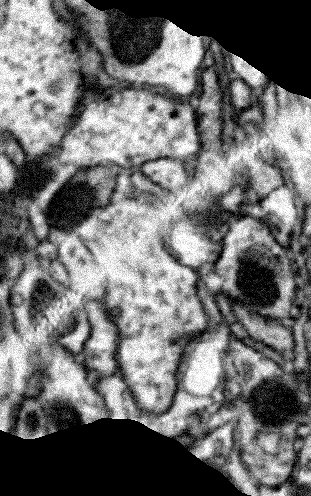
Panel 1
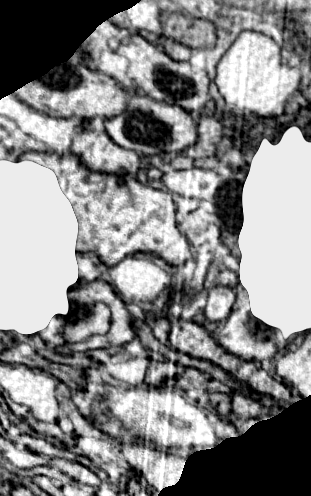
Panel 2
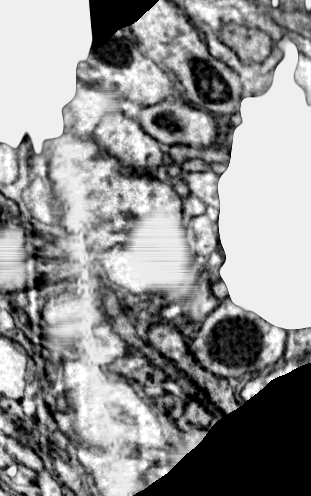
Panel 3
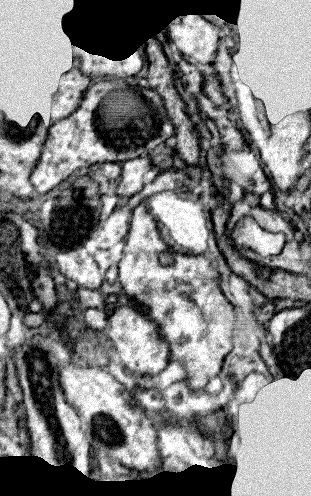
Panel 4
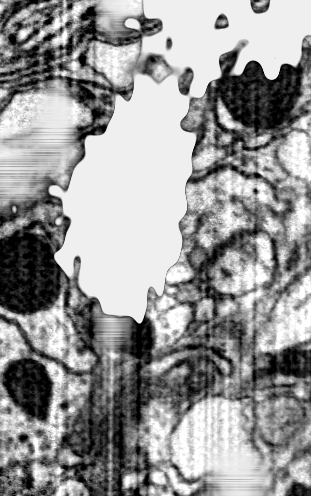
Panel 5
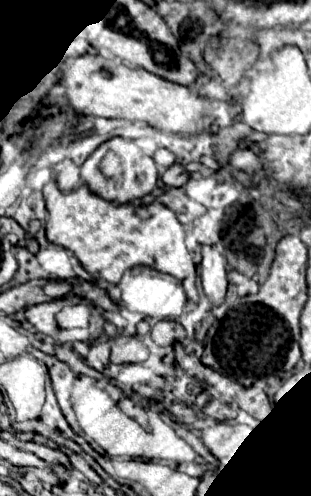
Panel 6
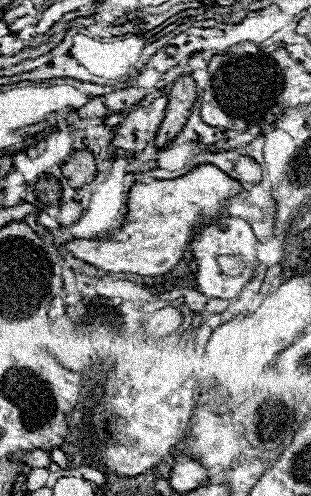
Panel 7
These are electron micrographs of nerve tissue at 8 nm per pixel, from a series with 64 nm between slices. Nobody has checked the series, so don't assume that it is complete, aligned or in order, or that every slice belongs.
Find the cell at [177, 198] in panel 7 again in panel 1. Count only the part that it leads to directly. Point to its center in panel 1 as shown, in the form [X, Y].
[151, 298]

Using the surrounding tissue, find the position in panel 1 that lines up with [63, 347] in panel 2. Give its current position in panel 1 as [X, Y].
[294, 273]

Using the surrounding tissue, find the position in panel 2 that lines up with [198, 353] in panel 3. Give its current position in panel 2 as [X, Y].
[227, 347]

